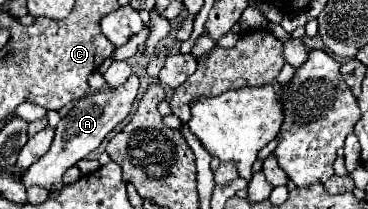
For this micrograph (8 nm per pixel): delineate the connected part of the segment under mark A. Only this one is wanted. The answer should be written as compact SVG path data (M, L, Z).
M133 73L123 85L119 85L117 89L111 91L99 91L99 93L91 93L83 99L79 99L75 103L75 107L59 121L59 125L55 127L55 139L51 143L51 149L39 159L35 161L23 175L21 181L23 185L29 189L31 185L39 185L45 187L47 191L55 191L63 187L63 173L77 165L81 159L85 159L91 151L95 151L101 141L119 125L123 123L123 119L129 115L131 105L137 97L137 89L139 89L139 77Z

